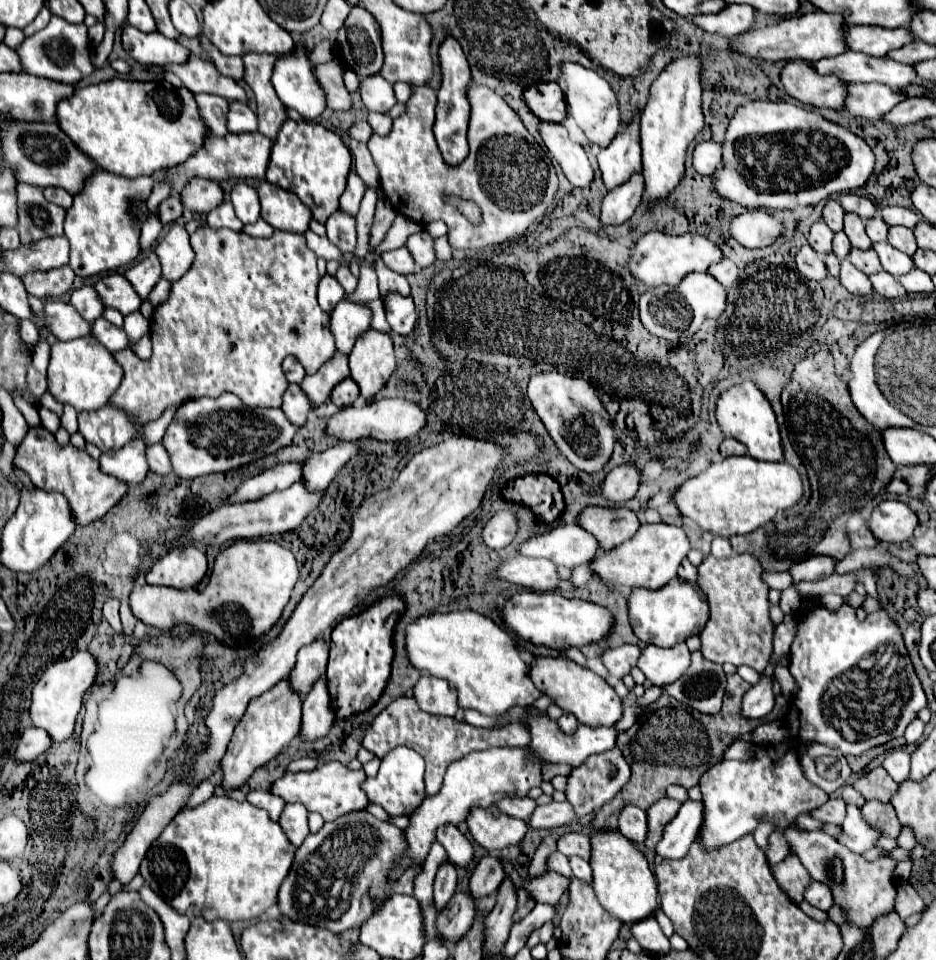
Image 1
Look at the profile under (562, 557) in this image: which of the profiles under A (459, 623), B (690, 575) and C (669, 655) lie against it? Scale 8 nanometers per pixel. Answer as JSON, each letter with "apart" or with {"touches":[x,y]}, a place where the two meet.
{"A":"apart","B":"apart","C":"apart"}

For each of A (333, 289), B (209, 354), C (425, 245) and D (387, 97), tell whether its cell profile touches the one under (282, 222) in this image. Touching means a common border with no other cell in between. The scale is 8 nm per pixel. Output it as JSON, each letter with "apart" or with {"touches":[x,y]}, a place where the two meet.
{"A":"apart","B":{"touches":[289,231]},"C":"apart","D":"apart"}

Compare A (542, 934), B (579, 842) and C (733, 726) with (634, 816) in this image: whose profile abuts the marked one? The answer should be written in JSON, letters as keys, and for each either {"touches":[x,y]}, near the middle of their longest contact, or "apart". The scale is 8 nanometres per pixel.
{"A":"apart","B":"apart","C":{"touches":[623,807]}}

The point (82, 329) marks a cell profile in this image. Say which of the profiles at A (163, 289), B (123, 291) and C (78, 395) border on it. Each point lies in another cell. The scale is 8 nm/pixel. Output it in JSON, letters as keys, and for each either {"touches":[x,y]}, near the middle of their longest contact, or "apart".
{"A":"apart","B":"apart","C":{"touches":[74,338]}}

